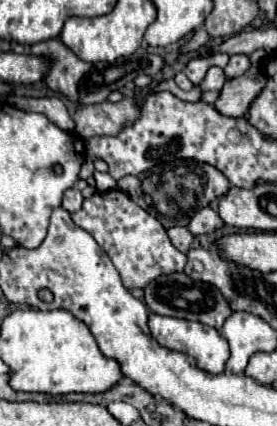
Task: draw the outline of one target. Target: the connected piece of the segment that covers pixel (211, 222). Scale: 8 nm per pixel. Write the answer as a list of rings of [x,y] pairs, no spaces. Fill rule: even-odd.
[[[209,206],[203,208],[203,210],[199,210],[199,214],[195,214],[191,218],[191,222],[189,222],[189,230],[193,234],[211,234],[213,230],[217,230],[221,226],[223,226],[223,220]]]

